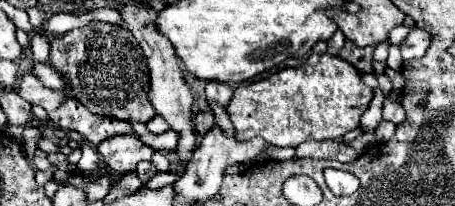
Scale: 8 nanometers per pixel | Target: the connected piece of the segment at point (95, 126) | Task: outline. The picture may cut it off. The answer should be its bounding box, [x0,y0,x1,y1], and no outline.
[49,96,135,144]

